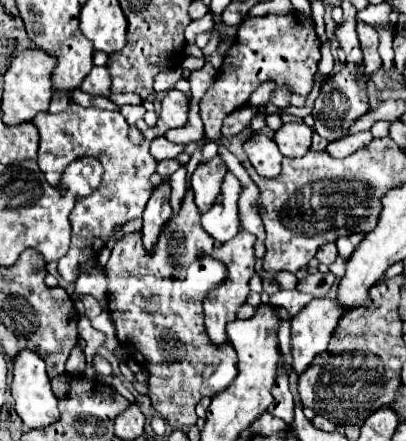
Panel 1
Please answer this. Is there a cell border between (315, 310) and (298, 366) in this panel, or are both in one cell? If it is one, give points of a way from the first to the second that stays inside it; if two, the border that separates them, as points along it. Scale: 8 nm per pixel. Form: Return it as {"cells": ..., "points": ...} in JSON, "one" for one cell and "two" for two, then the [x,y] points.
{"cells":"one","points":[[315,345]]}

